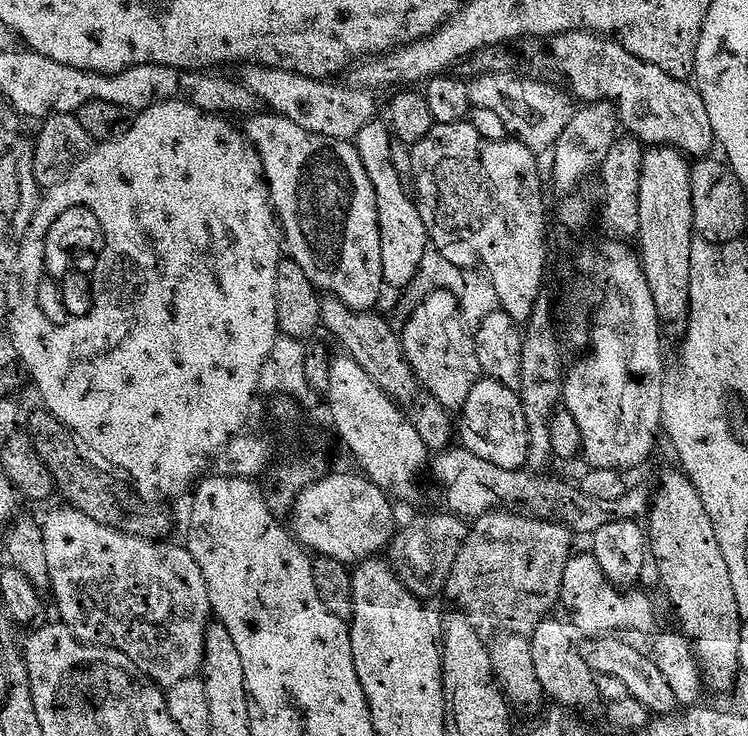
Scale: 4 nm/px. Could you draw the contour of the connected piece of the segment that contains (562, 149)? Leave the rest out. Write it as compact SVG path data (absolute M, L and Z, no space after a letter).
M591 101L577 107L568 119L566 126L559 132L559 138L553 144L552 180L560 190L570 190L578 185L591 171L599 169L606 154L616 141L620 123L616 108L608 101Z

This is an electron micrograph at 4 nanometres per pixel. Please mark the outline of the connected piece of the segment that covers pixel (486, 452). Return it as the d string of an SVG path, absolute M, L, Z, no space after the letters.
M476 380L474 386L470 386L470 394L466 394L466 402L458 410L458 440L470 454L478 454L478 458L486 458L486 462L494 462L494 466L502 466L502 470L523 469L528 464L528 427L526 414L522 414L519 391L502 386L497 380Z

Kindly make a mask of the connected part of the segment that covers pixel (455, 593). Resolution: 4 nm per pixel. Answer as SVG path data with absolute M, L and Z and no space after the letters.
M493 510L484 512L471 521L468 537L458 550L454 566L444 583L443 595L453 600L455 607L472 612L485 612L500 623L505 632L531 634L549 615L552 607L557 607L562 586L562 570L566 570L568 557L573 555L571 528L559 520L549 520L520 510Z

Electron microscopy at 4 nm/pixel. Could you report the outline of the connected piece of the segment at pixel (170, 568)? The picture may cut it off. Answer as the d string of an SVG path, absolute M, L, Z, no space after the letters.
M63 507L54 509L42 520L41 530L51 580L50 593L56 599L59 619L84 643L104 644L126 654L137 670L165 690L197 675L204 663L204 632L213 611L206 578L202 578L202 570L187 547L134 536L98 522L90 518L90 514L82 514L82 510Z

